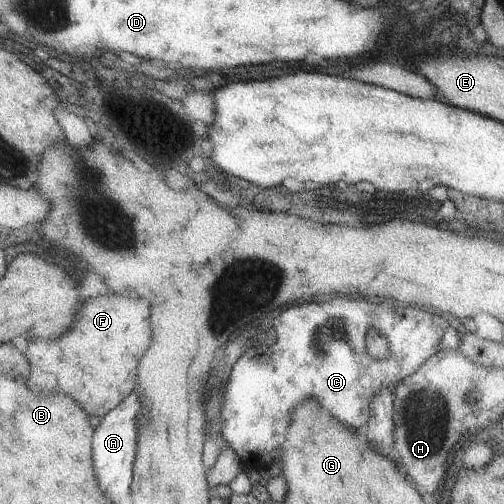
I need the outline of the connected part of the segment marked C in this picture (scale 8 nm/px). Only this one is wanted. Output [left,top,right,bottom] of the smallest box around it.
[221,296,447,470]

